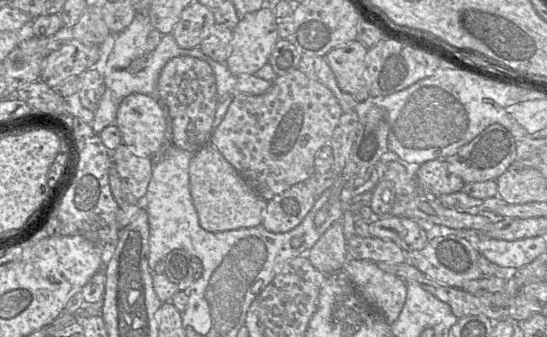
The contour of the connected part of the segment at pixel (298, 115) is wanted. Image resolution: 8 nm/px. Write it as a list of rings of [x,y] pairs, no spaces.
[[[296,68],[286,75],[276,77],[275,80],[272,82],[271,88],[263,95],[255,96],[237,93],[232,103],[230,104],[222,122],[213,131],[209,144],[215,147],[220,152],[220,154],[247,181],[247,183],[259,197],[268,202],[270,199],[281,194],[291,186],[300,182],[305,182],[315,173],[315,155],[322,146],[324,146],[325,144],[329,144],[334,129],[336,128],[342,114],[343,110],[341,108],[341,105],[333,92],[319,81],[307,76],[298,68]]]

